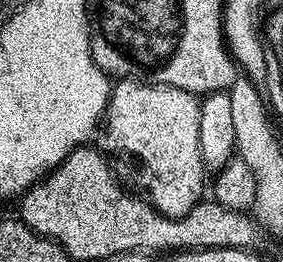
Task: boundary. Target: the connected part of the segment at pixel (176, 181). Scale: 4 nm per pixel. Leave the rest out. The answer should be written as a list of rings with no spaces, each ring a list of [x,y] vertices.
[[[120,79],[111,88],[111,99],[107,102],[105,127],[111,139],[123,151],[139,159],[143,175],[147,178],[149,202],[156,211],[170,219],[185,217],[204,198],[203,175],[205,168],[201,161],[201,149],[197,132],[201,125],[200,100],[181,89],[166,87],[160,83],[148,83],[137,79]]]

